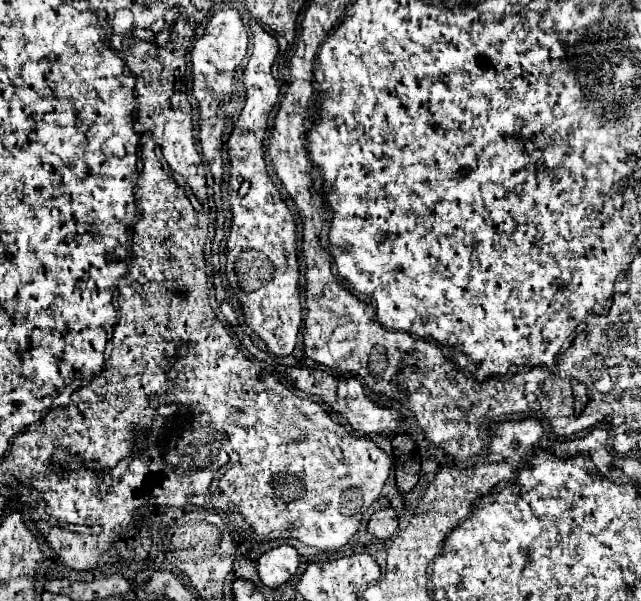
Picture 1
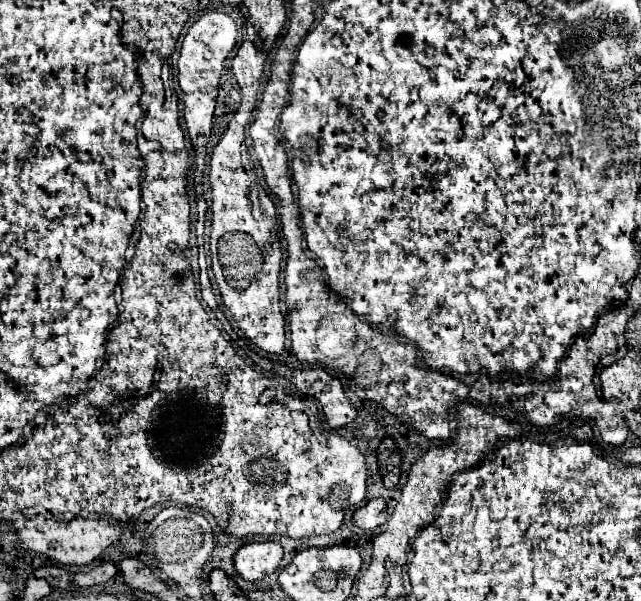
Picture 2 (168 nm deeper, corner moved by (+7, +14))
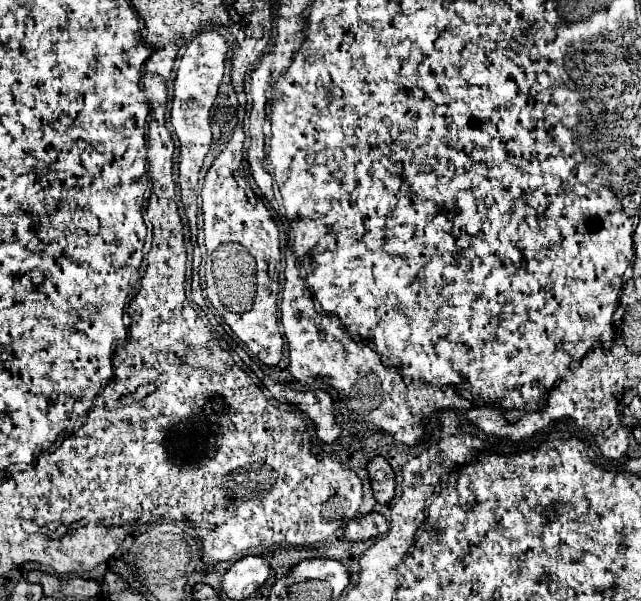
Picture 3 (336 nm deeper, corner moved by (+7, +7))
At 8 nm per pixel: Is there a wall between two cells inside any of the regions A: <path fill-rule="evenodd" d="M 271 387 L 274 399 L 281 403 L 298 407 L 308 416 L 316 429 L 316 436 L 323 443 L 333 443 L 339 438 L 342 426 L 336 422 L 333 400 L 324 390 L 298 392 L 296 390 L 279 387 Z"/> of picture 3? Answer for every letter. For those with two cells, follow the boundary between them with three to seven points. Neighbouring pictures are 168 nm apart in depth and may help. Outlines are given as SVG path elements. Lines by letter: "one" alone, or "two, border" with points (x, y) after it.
A: one

